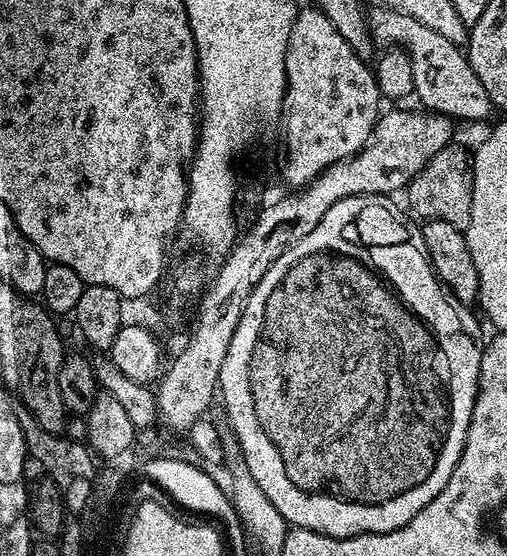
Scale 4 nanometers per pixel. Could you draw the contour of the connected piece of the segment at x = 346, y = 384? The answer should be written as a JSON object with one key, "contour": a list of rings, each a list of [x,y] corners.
{"contour":[[[364,195],[333,203],[329,211],[325,211],[321,223],[317,223],[309,235],[293,243],[293,247],[289,247],[289,251],[285,251],[285,255],[281,255],[255,284],[237,323],[237,331],[233,331],[229,355],[225,355],[225,363],[221,363],[221,401],[223,397],[231,429],[235,432],[232,433],[234,440],[244,453],[253,479],[257,479],[257,487],[269,495],[269,503],[281,511],[288,526],[312,529],[327,537],[388,533],[409,523],[417,511],[427,506],[441,487],[449,483],[449,475],[453,475],[453,467],[457,467],[479,390],[481,345],[474,337],[479,321],[468,306],[456,301],[436,275],[427,258],[422,228],[414,220],[406,221],[387,201],[390,200],[379,195]]]}

